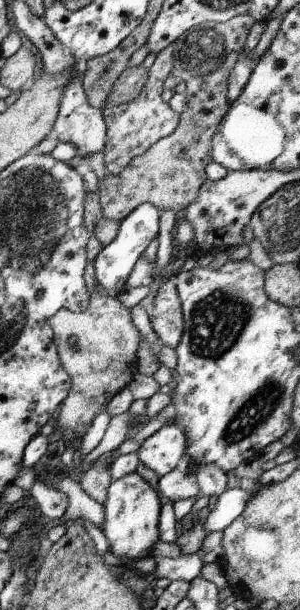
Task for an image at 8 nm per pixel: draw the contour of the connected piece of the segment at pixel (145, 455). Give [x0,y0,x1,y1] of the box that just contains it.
[136,423,188,480]

